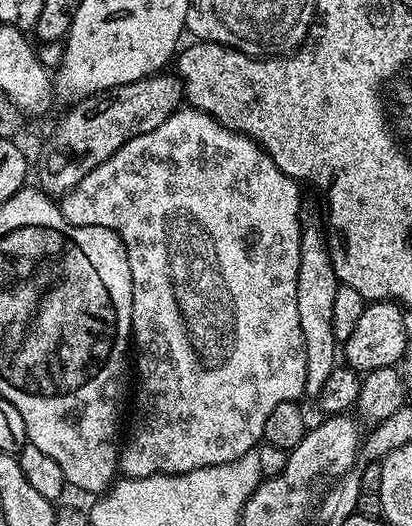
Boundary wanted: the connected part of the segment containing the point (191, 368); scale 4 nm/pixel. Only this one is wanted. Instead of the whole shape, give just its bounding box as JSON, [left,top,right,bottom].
[59,108,305,478]

